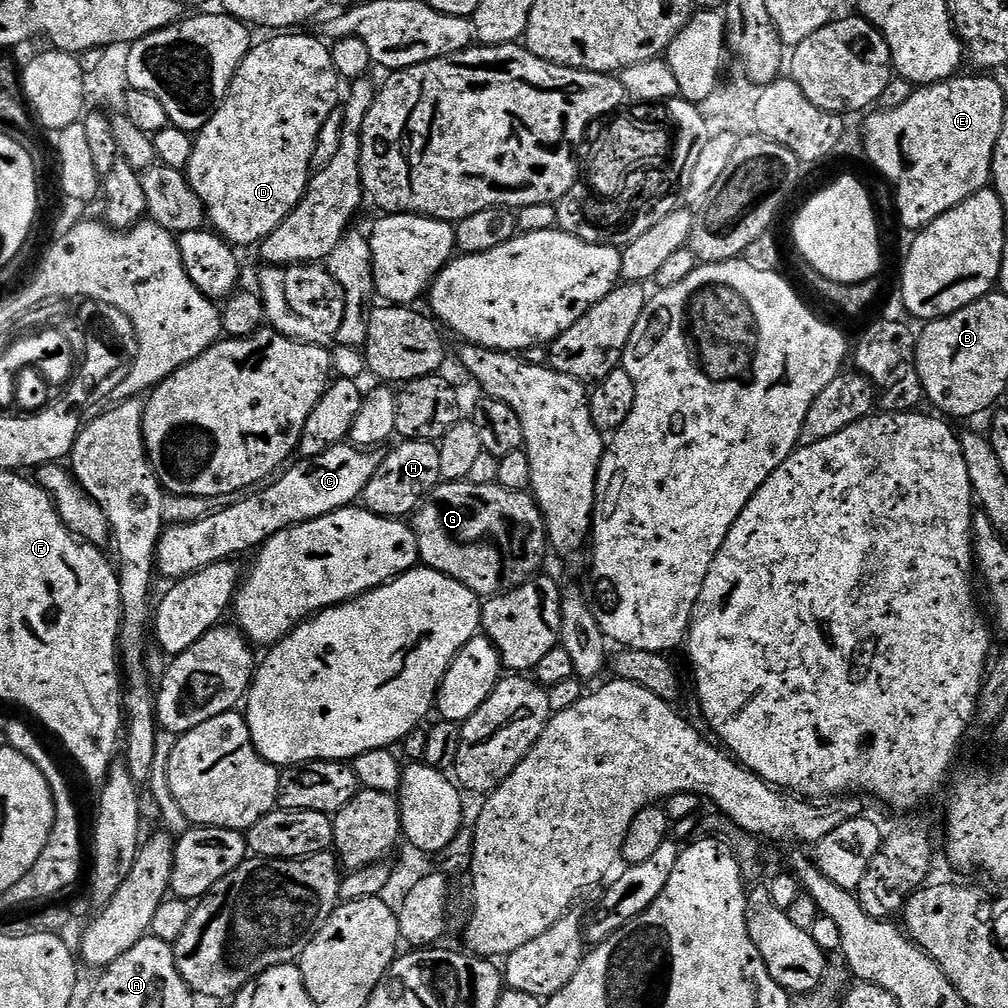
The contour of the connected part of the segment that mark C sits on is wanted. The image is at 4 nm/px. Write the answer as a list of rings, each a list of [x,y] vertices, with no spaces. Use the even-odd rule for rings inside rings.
[[[348,442],[336,444],[317,456],[297,459],[293,468],[285,467],[263,490],[241,495],[230,506],[200,520],[165,527],[156,546],[155,571],[175,582],[220,560],[232,560],[239,552],[251,553],[271,536],[290,526],[355,505],[378,470],[382,459],[381,453],[378,453],[357,448]]]

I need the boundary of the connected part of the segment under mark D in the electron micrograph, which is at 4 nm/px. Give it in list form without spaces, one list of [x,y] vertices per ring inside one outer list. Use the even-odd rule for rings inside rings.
[[[276,34],[273,35],[276,36],[273,40],[264,40],[261,44],[259,41],[249,50],[244,61],[238,66],[234,78],[228,84],[228,93],[224,95],[224,99],[220,101],[220,105],[217,106],[212,117],[200,127],[199,132],[195,133],[192,141],[192,153],[186,167],[188,184],[193,188],[194,194],[204,204],[207,223],[233,246],[239,246],[239,244],[259,245],[260,241],[270,235],[296,209],[298,202],[303,198],[304,192],[308,189],[310,173],[313,171],[312,155],[316,149],[320,131],[323,128],[323,124],[330,117],[331,112],[338,108],[336,91],[342,87],[342,81],[334,70],[331,47],[323,39],[320,39],[320,41],[315,40],[312,36],[296,35],[300,34]]]

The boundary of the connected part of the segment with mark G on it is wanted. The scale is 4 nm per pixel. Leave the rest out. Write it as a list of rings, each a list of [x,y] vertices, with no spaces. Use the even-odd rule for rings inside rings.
[[[441,482],[428,493],[426,499],[416,509],[411,517],[412,533],[416,535],[418,550],[420,551],[419,563],[426,568],[432,568],[435,572],[446,574],[462,586],[466,586],[475,596],[489,598],[499,595],[503,592],[514,591],[516,587],[522,586],[532,577],[541,571],[544,564],[544,555],[550,552],[548,543],[548,532],[544,529],[544,515],[540,513],[540,508],[536,505],[535,499],[527,491],[516,491],[514,489],[504,488],[497,482],[491,484],[472,484],[473,482]]]

